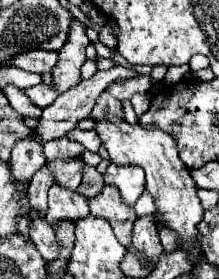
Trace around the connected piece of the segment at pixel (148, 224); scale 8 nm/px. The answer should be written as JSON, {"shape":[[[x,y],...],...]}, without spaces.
{"shape":[[[153,214],[151,216],[141,216],[135,220],[135,226],[133,226],[133,246],[145,254],[149,260],[153,258],[153,254],[163,254],[163,246],[159,242],[159,236],[157,236],[157,224],[155,224],[155,218]]]}

